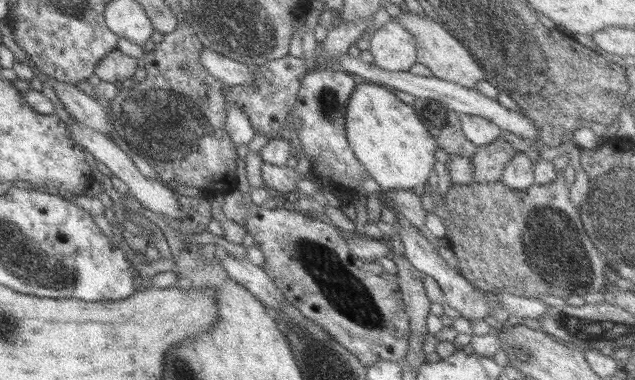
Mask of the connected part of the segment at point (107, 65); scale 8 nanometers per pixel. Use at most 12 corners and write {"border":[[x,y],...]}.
{"border":[[111,51],[93,69],[101,82],[123,82],[136,61]]}

